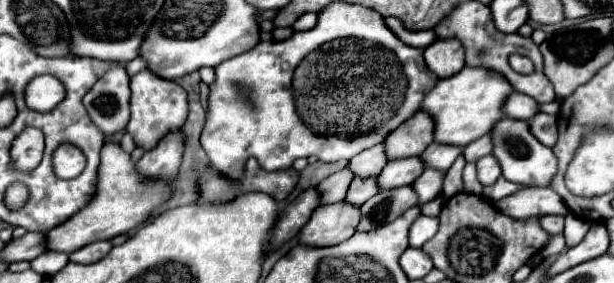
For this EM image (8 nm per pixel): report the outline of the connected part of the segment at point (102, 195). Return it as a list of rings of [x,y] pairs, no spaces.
[[[105,144],[101,150],[101,164],[97,170],[95,196],[87,202],[85,208],[73,214],[67,222],[51,228],[45,234],[45,248],[49,252],[71,254],[77,248],[83,248],[91,242],[111,240],[113,236],[125,234],[137,228],[155,206],[159,206],[171,196],[171,192],[173,192],[173,184],[165,186],[163,182],[143,180],[135,172],[135,164],[131,162],[131,156],[127,152],[123,152],[117,144]]]

